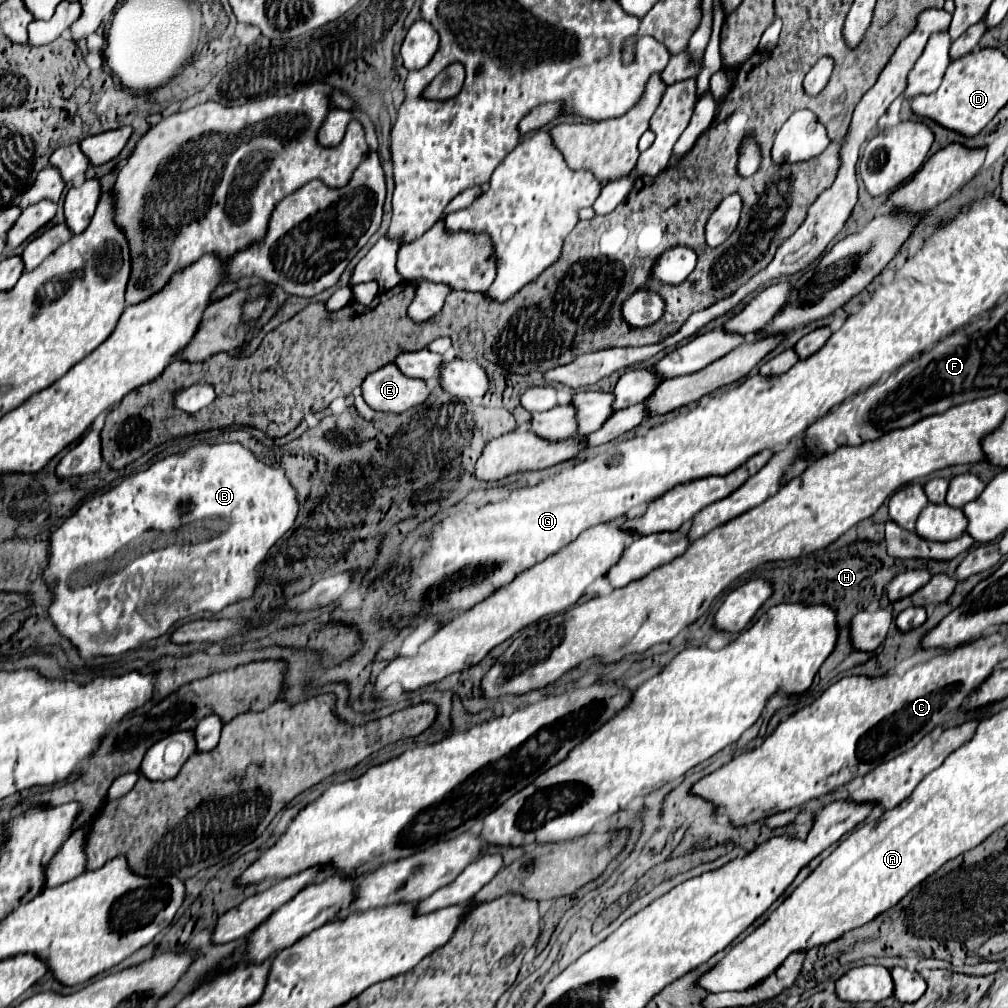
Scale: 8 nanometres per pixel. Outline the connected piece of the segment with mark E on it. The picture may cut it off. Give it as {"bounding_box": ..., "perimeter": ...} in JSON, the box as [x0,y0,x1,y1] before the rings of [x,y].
{"bounding_box":[361,364,429,414],"perimeter":[[[395,364],[369,374],[361,384],[365,402],[387,414],[401,414],[417,404],[423,404],[429,396],[429,388],[423,380],[405,376]]]}

